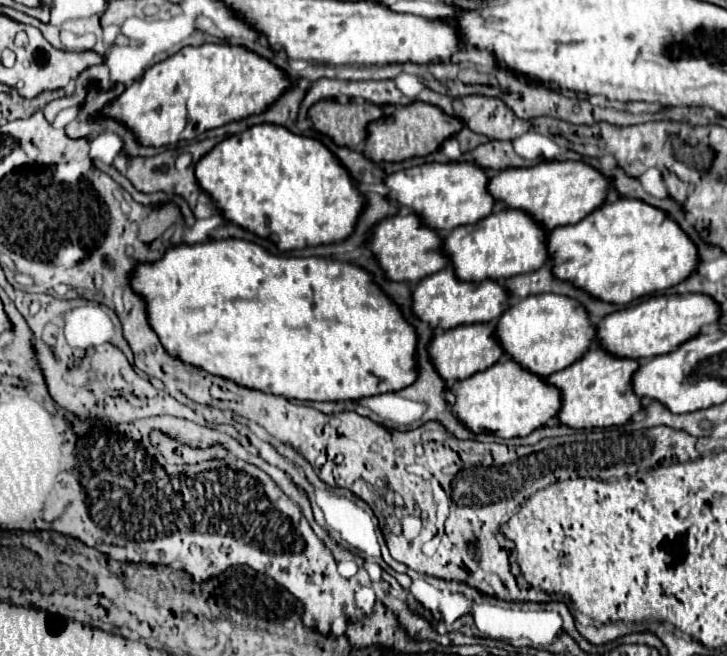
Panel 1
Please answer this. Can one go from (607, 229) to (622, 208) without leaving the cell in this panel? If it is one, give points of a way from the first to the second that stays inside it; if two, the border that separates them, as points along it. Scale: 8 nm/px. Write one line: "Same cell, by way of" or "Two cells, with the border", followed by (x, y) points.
Same cell, by way of (611, 231)

